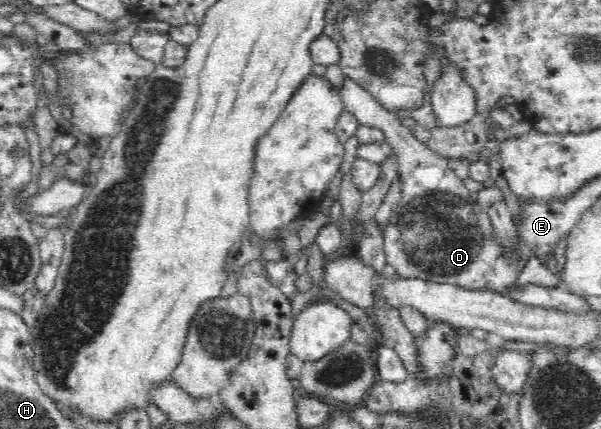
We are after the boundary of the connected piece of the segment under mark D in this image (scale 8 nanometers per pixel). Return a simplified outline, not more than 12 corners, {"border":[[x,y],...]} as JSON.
{"border":[[353,78],[345,110],[393,148],[402,198],[383,232],[404,279],[503,291],[461,178]]}

